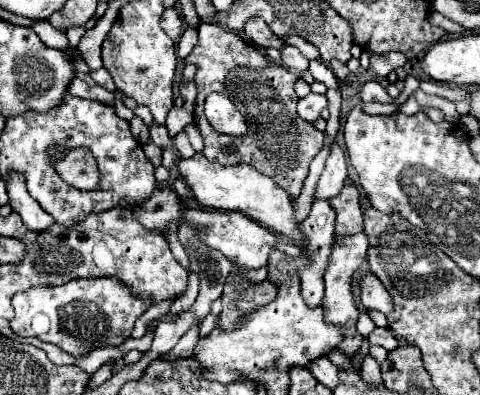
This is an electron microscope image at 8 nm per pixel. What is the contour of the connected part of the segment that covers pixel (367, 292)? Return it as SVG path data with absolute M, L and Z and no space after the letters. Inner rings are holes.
M366 273L362 279L362 305L368 311L380 311L384 315L388 315L392 311L392 297L388 295L388 291L384 289L384 285L380 283L380 279L376 279L376 275Z

